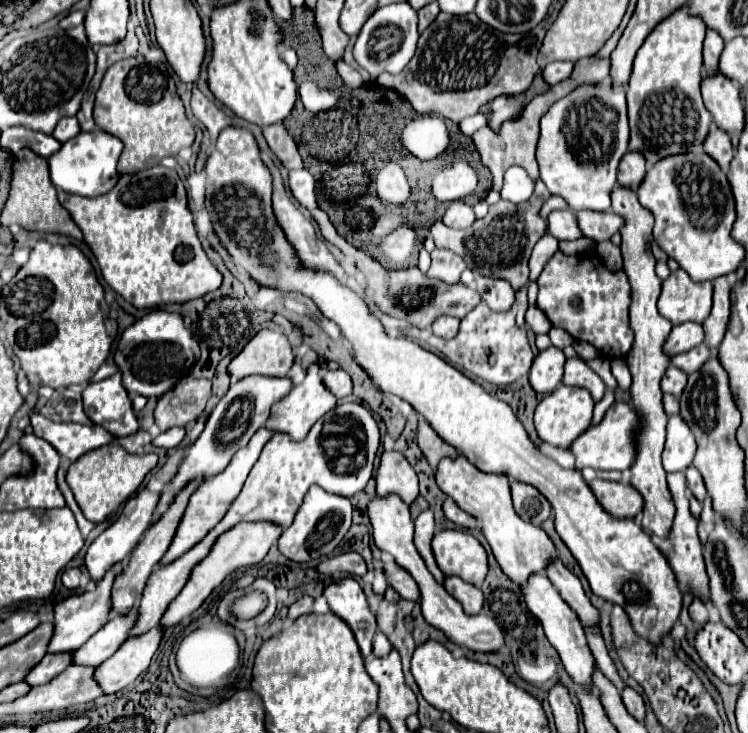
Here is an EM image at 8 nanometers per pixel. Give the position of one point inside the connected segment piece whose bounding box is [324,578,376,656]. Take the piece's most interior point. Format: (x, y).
(345, 598)

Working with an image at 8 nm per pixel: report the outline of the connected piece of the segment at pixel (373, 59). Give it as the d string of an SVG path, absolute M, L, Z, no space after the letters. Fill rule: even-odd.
M394 2L388 6L378 8L362 26L358 40L354 44L354 58L356 62L366 68L374 80L378 78L380 72L392 72L398 74L406 62L412 58L412 52L416 50L418 42L418 18L416 10L408 2Z

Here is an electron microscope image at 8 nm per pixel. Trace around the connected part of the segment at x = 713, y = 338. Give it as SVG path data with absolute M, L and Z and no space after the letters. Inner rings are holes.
M726 276L714 278L714 304L710 316L704 320L704 332L706 332L706 344L716 350L726 334L726 326L730 320L730 282Z

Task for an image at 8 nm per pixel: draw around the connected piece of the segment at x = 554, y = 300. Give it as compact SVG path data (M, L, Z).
M560 250L548 260L542 274L538 276L538 306L546 312L552 326L564 328L574 340L590 342L598 348L598 352L606 358L622 358L628 354L634 342L634 332L628 322L628 306L630 306L630 282L624 270L608 270L596 254L578 254L566 256Z

